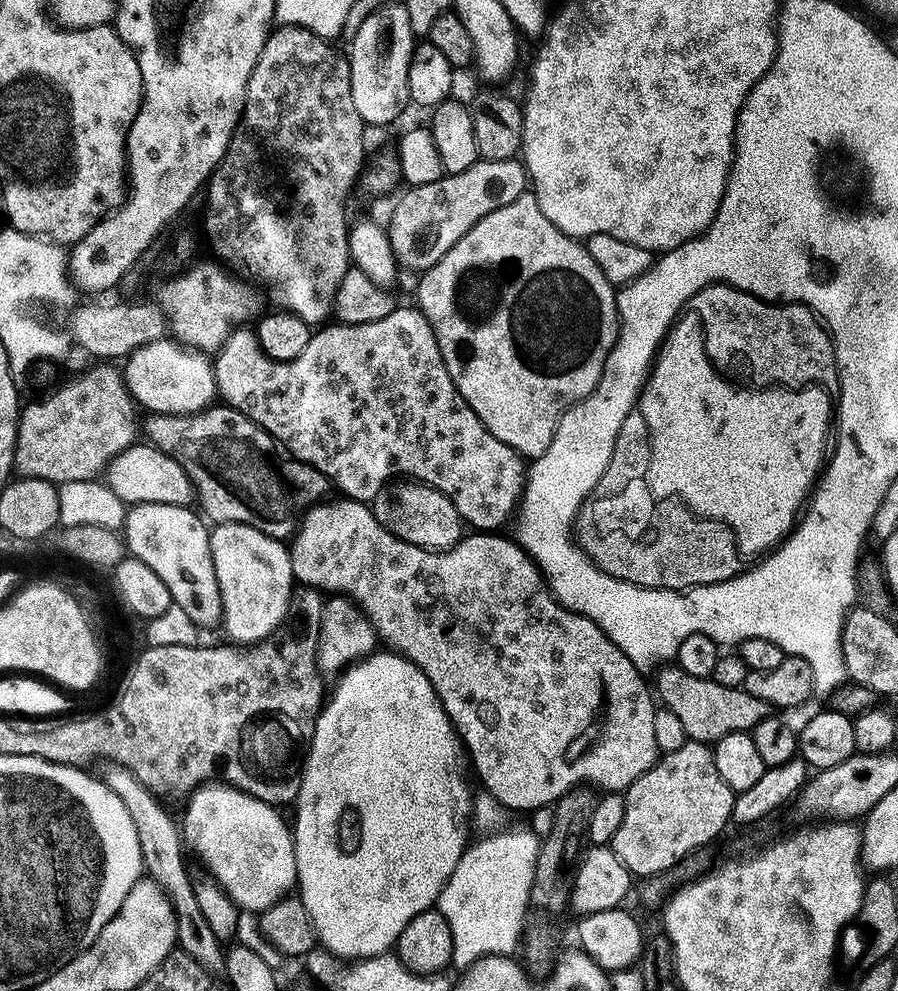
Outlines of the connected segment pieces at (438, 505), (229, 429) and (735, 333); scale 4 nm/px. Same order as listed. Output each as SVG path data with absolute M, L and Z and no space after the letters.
M411 478L385 484L384 489L371 500L370 507L382 527L419 548L444 552L453 548L466 532L454 502L450 502L446 494Z
M209 406L200 412L192 412L189 416L171 416L170 414L157 412L149 415L147 417L149 420L145 424L143 421L142 428L143 431L144 428L148 431L148 436L146 436L147 443L153 444L155 448L162 450L170 458L174 458L174 462L178 462L178 466L182 466L182 470L186 470L188 481L192 484L195 503L200 503L201 509L199 508L199 511L209 521L216 524L254 526L254 514L252 512L248 514L234 498L230 498L224 490L216 488L210 478L206 478L204 462L198 460L200 458L200 448L204 444L208 444L208 442L214 442L214 436L218 436L218 434L234 434L234 436L248 436L260 448L276 448L274 449L274 454L279 454L281 449L276 442L270 442L272 435L266 430L262 430L262 426L258 426L250 418L246 418L246 414L242 414L238 410L227 406L216 407Z
M711 284L694 294L691 311L698 314L704 327L704 349L717 369L728 370L736 364L740 372L748 375L752 386L828 386L834 380L832 338L811 308L804 304L759 300L754 294L732 288L729 284Z

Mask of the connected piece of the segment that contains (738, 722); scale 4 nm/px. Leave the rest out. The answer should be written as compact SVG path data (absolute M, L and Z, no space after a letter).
M677 666L661 667L659 672L659 699L662 704L664 699L665 706L676 715L676 720L688 740L699 740L702 744L711 745L731 732L751 733L754 726L758 726L770 715L770 705L754 698L754 694L743 687L727 688L726 685L719 684L716 678L691 677Z

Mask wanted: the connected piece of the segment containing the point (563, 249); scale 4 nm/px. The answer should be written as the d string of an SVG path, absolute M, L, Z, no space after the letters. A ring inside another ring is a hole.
M525 190L510 206L502 206L486 218L477 222L470 231L466 233L433 268L427 269L420 280L420 289L416 296L418 307L424 313L425 318L432 323L432 329L438 342L438 350L446 362L446 370L450 370L450 378L454 386L466 398L470 410L478 414L478 418L498 438L498 442L506 442L515 452L519 452L521 457L535 458L540 456L550 446L550 442L556 433L558 422L565 412L574 404L586 399L598 386L602 378L602 370L606 366L606 358L610 350L616 344L616 339L620 336L620 315L616 309L617 289L608 281L606 274L598 270L598 262L590 258L587 247L577 237L567 236L546 214L542 214L542 206L538 206L536 197L531 191Z

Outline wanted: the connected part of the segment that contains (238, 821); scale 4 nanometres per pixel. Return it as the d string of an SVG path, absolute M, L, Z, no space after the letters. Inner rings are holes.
M212 782L197 788L187 804L184 822L182 820L182 836L187 847L192 847L200 855L201 862L212 875L209 877L219 884L224 893L241 909L260 914L264 909L276 906L297 887L292 833L289 825L284 825L283 818L276 813L279 811L273 805L254 798L249 792L239 792L223 782Z

